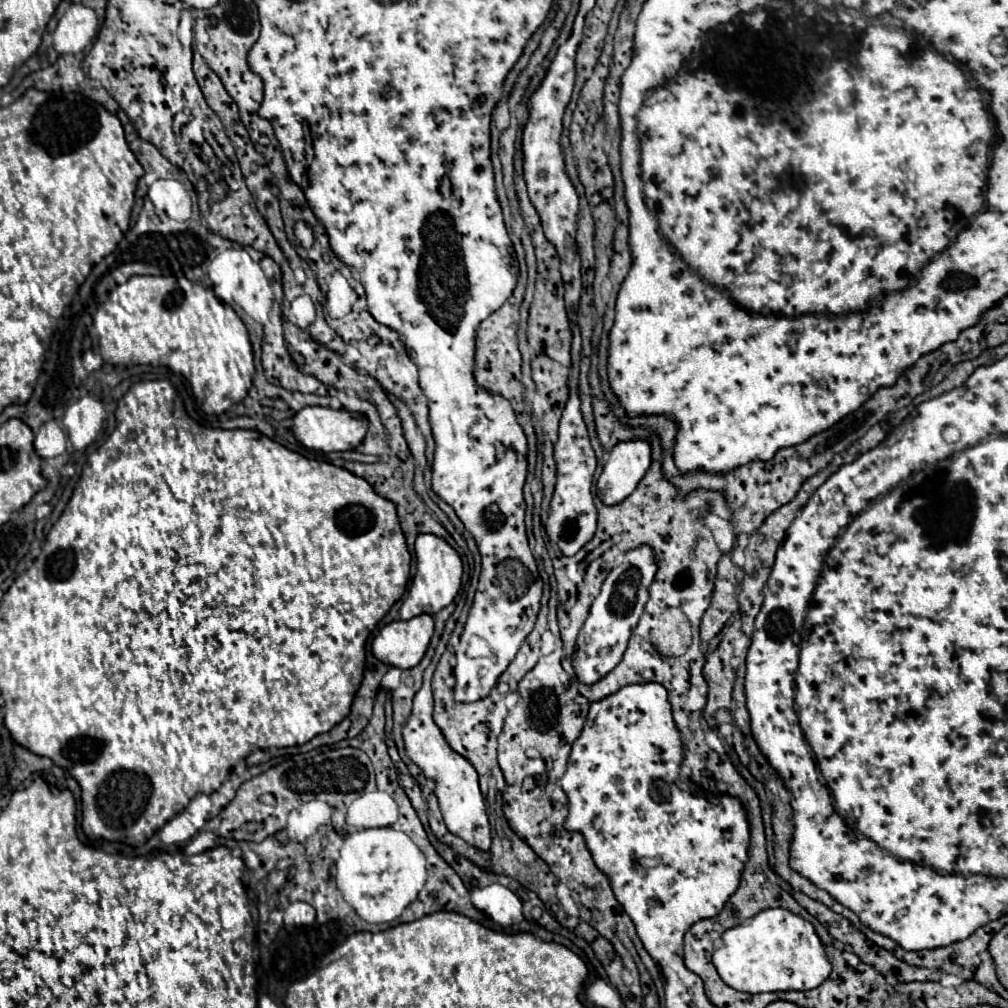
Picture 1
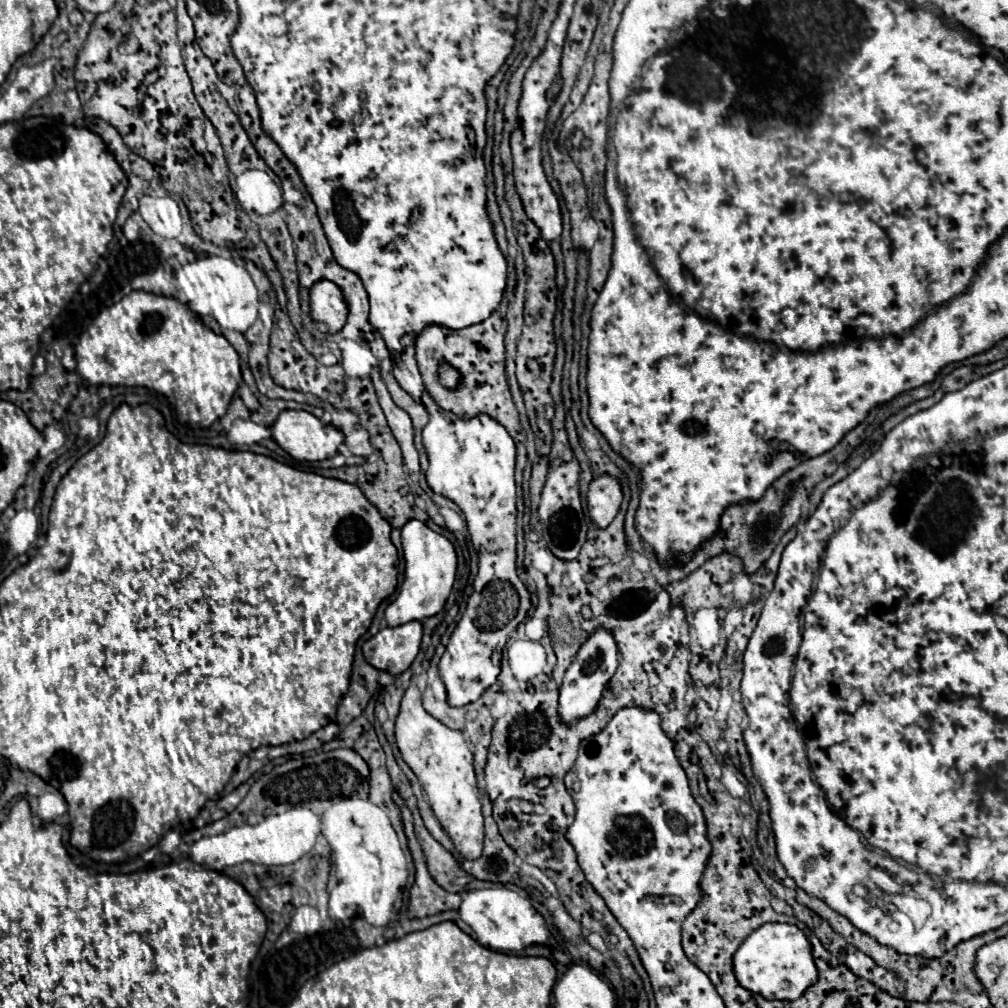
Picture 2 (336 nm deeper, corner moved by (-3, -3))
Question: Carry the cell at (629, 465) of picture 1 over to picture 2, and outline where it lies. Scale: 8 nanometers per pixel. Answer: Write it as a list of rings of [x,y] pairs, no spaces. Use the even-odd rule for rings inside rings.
[[[602,474],[592,480],[588,490],[588,512],[598,528],[606,528],[614,520],[622,498],[622,484],[614,476]]]

